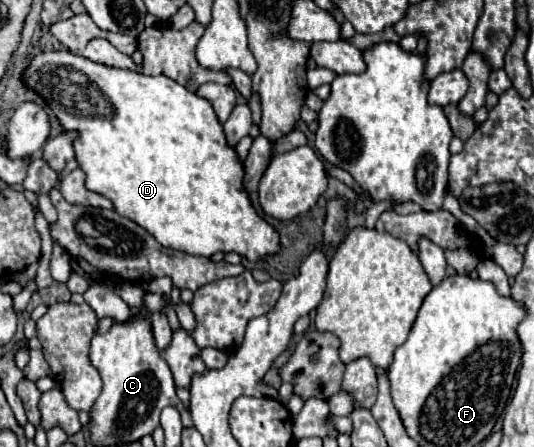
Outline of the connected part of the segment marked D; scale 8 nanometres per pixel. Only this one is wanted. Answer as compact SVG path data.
M52 51L52 53L38 55L36 59L30 61L30 67L24 73L24 81L26 81L28 87L38 91L48 101L48 105L52 107L56 117L62 121L62 129L66 129L66 131L76 129L80 133L80 137L74 141L74 149L76 149L78 165L86 173L86 187L94 193L100 193L100 195L108 197L114 203L114 209L122 217L138 223L142 229L152 233L152 237L156 237L156 241L160 241L164 247L178 249L178 251L192 253L192 255L200 255L200 257L210 257L218 251L222 251L222 253L234 251L240 257L246 257L248 261L258 261L258 259L264 259L264 257L274 255L274 253L280 251L280 233L258 215L258 211L252 205L252 199L248 197L248 193L244 193L244 183L242 183L244 163L240 161L236 149L228 145L228 141L224 137L222 123L218 121L218 117L214 113L214 107L208 99L202 99L196 93L190 93L186 87L178 85L176 81L172 81L164 75L148 77L148 75L138 73L138 71L124 71L124 69L106 67L102 63L94 63L86 57L74 55L70 51Z

